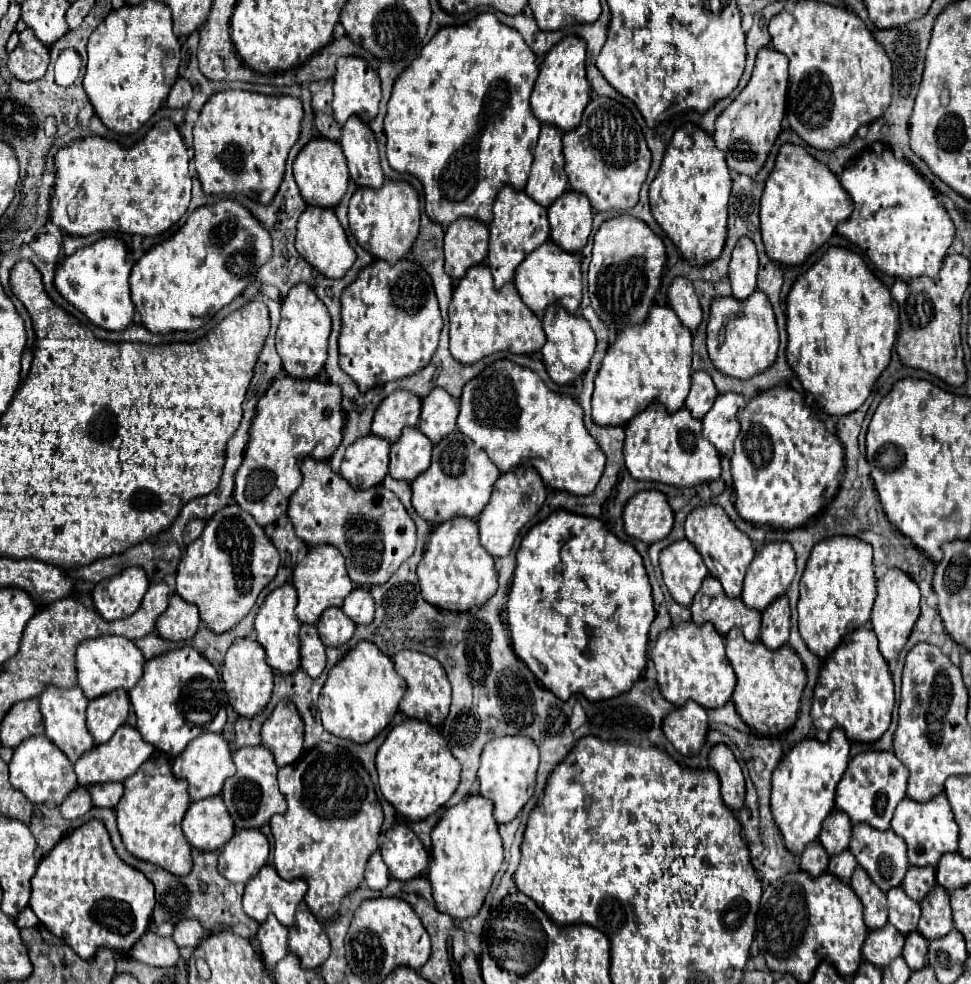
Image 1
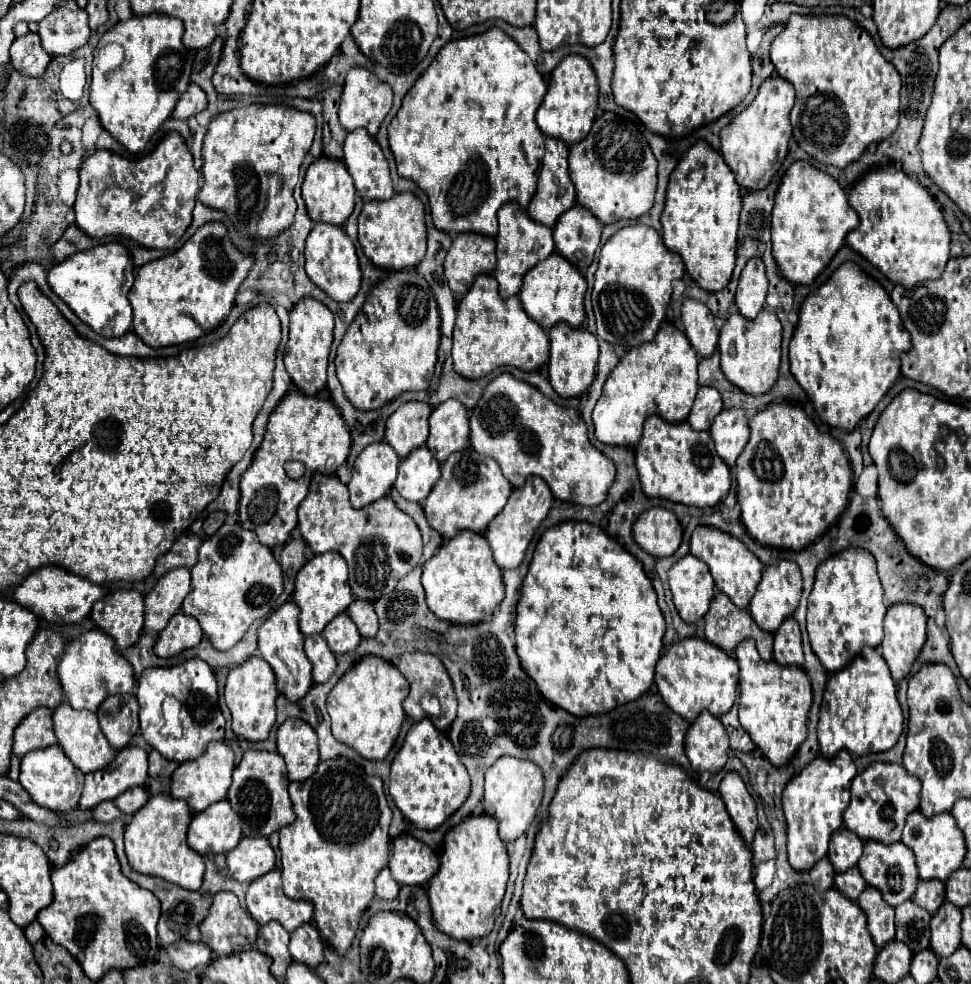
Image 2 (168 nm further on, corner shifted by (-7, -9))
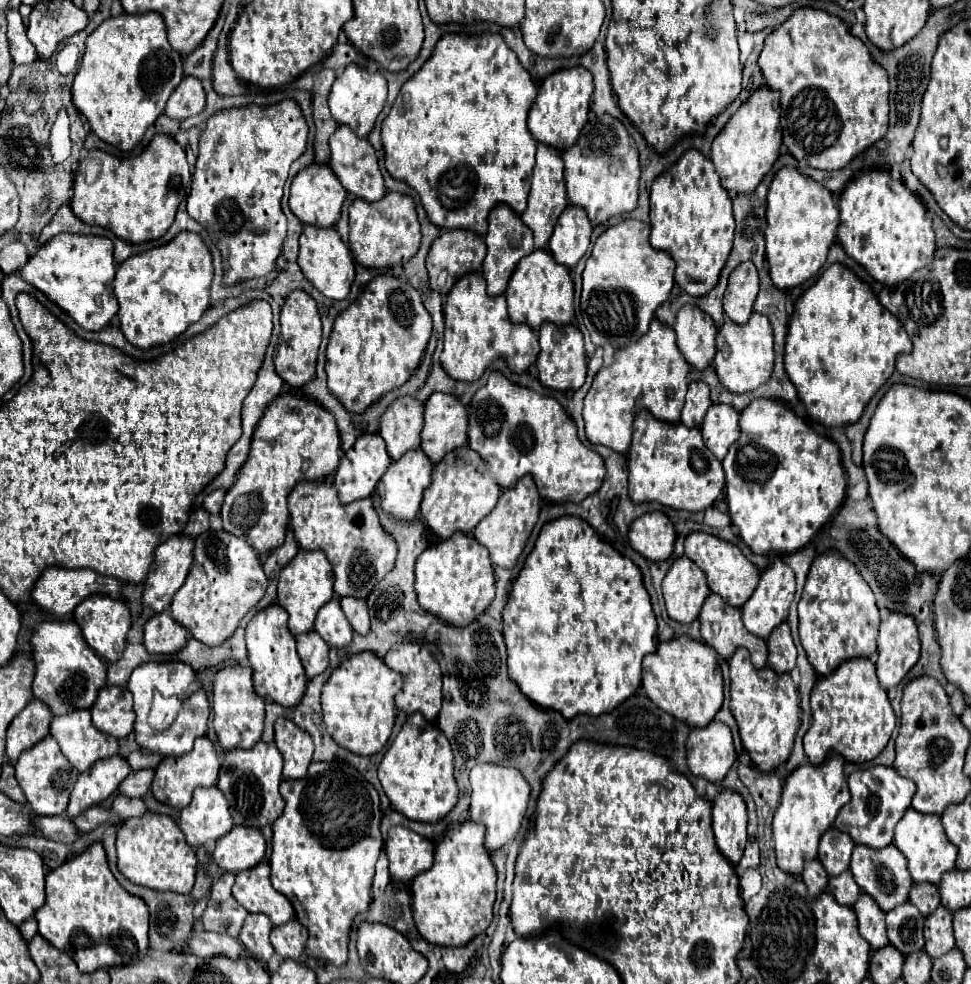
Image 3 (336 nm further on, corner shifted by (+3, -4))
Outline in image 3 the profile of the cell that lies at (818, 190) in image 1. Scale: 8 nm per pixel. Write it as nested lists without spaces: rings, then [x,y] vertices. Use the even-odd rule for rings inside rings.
[[[783,167],[771,181],[767,195],[765,257],[769,275],[779,289],[791,289],[811,279],[827,259],[827,251],[839,227],[839,209],[831,193],[817,181],[803,177],[795,167]]]

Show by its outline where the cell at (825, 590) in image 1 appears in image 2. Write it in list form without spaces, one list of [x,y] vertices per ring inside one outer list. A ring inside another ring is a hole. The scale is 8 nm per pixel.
[[[863,548],[843,550],[823,560],[815,572],[815,584],[807,606],[809,642],[829,672],[845,668],[865,646],[879,646],[883,640],[883,616],[887,604],[877,576],[877,562]]]

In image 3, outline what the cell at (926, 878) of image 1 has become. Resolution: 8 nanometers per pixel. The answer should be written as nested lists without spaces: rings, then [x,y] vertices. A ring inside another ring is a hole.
[[[915,883],[909,891],[909,903],[913,903],[921,911],[921,915],[927,917],[941,903],[939,891],[933,883]]]

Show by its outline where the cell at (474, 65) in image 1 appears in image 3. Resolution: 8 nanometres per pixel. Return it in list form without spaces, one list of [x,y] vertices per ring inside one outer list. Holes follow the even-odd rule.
[[[455,33],[443,35],[443,39],[439,39],[439,43],[435,45],[435,51],[431,53],[431,59],[427,59],[427,63],[413,77],[409,77],[405,81],[405,85],[399,91],[399,97],[395,99],[395,103],[391,107],[391,113],[383,121],[381,141],[383,141],[383,149],[385,149],[385,169],[389,171],[389,175],[393,179],[407,183],[409,187],[413,187],[419,193],[421,205],[425,207],[429,221],[435,223],[437,227],[469,229],[469,231],[475,231],[477,235],[485,235],[487,233],[487,215],[489,215],[491,207],[495,207],[499,203],[507,203],[519,215],[523,213],[523,207],[527,207],[527,187],[531,187],[531,171],[535,165],[535,151],[537,151],[537,143],[527,129],[527,113],[531,109],[531,103],[535,103],[535,97],[537,97],[537,87],[535,87],[531,75],[519,63],[519,59],[511,51],[511,47],[501,39],[501,35],[491,35],[491,33],[477,35],[477,37],[455,35]]]

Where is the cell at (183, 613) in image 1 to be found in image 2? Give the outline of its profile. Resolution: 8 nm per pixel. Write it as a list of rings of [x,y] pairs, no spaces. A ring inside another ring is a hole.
[[[177,612],[167,628],[159,634],[159,640],[155,644],[155,654],[161,658],[171,658],[177,656],[179,652],[193,648],[201,642],[203,630],[199,622],[191,616],[185,616],[183,612]]]

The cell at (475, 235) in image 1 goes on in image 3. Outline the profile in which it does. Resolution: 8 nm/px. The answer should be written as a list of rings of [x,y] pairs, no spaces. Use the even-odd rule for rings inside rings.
[[[453,229],[453,231],[443,231],[435,243],[429,249],[429,255],[425,259],[427,265],[427,273],[429,273],[429,283],[431,289],[435,289],[441,295],[447,295],[451,291],[451,287],[465,275],[465,273],[475,273],[481,271],[483,259],[485,259],[487,247],[485,247],[485,239],[479,237],[473,231],[467,229]]]

